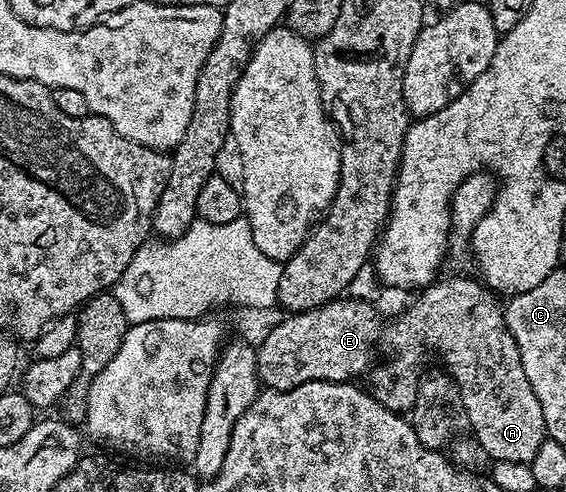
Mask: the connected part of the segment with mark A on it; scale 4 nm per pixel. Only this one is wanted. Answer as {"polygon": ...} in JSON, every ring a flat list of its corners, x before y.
{"polygon":[[466,276,442,279,438,278,434,283,427,284,391,324,389,321,383,327,380,333,380,352,386,357,383,360,381,357,369,369,368,391,376,398,376,402,380,402,388,410,399,414,409,413,418,397,420,373,423,371,422,348,426,352,435,352,442,359,441,367,453,378,460,390,462,405,468,414,470,432,477,447,483,453,486,451,491,461,530,465,532,458,536,458,536,450,540,450,540,446,548,439,548,433,544,410,540,410,540,398,536,398,536,390,532,390,532,382,528,382,528,374,524,374,516,338,512,338,512,334,506,330,503,305,499,297,477,279,469,280]]}

